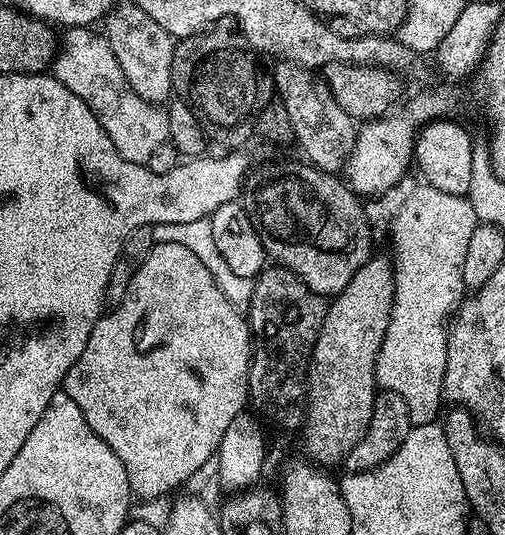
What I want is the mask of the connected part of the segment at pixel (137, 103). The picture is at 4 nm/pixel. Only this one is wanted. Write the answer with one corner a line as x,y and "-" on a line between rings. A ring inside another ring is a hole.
89,27
68,28
60,36
59,50
51,74
93,110
107,137
111,137
115,149
127,161
133,162
133,155
151,157
151,153
168,140
168,110
158,104
148,103
139,97
139,93
135,93
123,69
119,67
115,49
111,49
104,34
97,32
96,35

